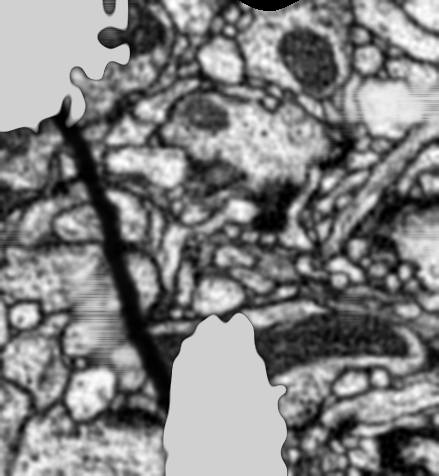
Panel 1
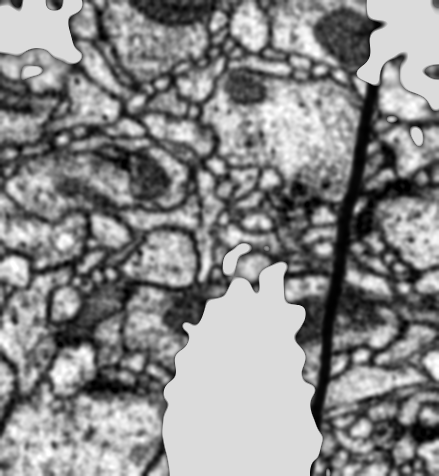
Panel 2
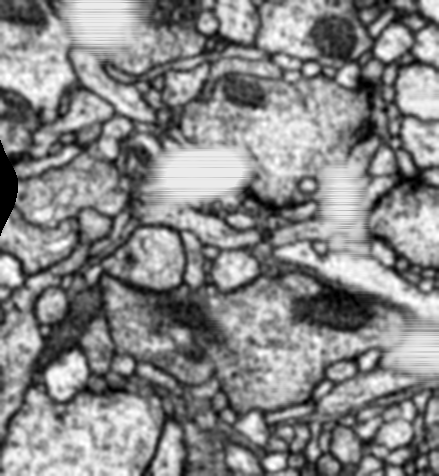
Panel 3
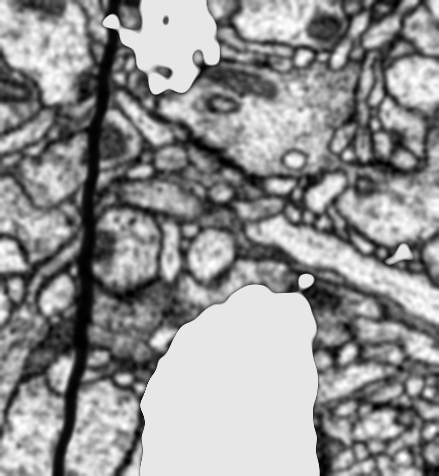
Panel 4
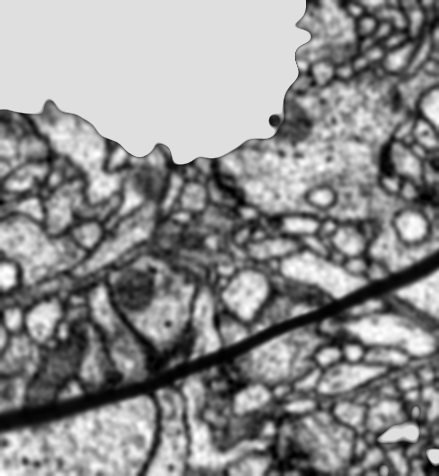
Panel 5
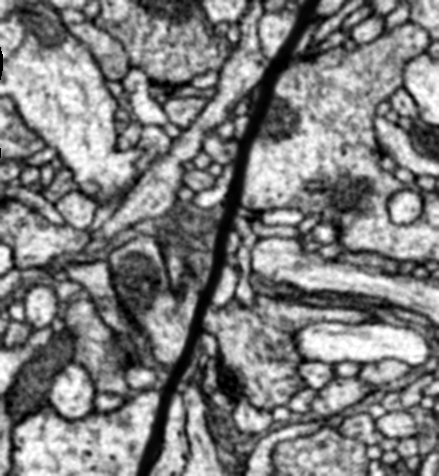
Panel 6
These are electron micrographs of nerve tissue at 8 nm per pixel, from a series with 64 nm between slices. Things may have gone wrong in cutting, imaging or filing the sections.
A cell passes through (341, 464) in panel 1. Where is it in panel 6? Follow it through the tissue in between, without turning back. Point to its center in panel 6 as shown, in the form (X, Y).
(360, 427)

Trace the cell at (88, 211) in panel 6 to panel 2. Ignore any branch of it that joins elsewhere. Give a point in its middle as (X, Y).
(110, 233)

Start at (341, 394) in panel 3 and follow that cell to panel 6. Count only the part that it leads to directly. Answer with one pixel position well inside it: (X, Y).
(345, 392)

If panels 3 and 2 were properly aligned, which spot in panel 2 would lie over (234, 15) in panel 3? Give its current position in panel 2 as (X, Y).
(243, 14)

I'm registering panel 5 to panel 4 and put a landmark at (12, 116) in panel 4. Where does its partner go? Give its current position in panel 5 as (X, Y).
(20, 154)

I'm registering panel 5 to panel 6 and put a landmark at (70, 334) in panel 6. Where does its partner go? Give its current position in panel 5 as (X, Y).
(67, 352)

